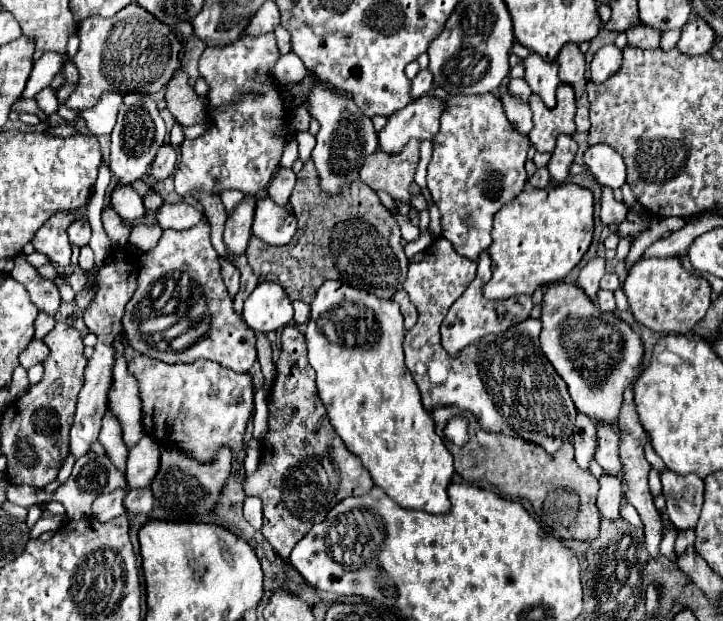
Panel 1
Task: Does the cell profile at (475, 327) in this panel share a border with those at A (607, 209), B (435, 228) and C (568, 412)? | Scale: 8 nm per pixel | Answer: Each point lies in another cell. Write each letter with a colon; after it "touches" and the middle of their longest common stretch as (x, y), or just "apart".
A: apart
B: apart
C: touches (479, 339)

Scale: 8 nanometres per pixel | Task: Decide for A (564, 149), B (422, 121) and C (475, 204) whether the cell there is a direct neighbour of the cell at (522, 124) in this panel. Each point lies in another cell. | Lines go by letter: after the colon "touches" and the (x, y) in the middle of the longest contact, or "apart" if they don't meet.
A: apart
B: apart
C: touches (509, 119)

